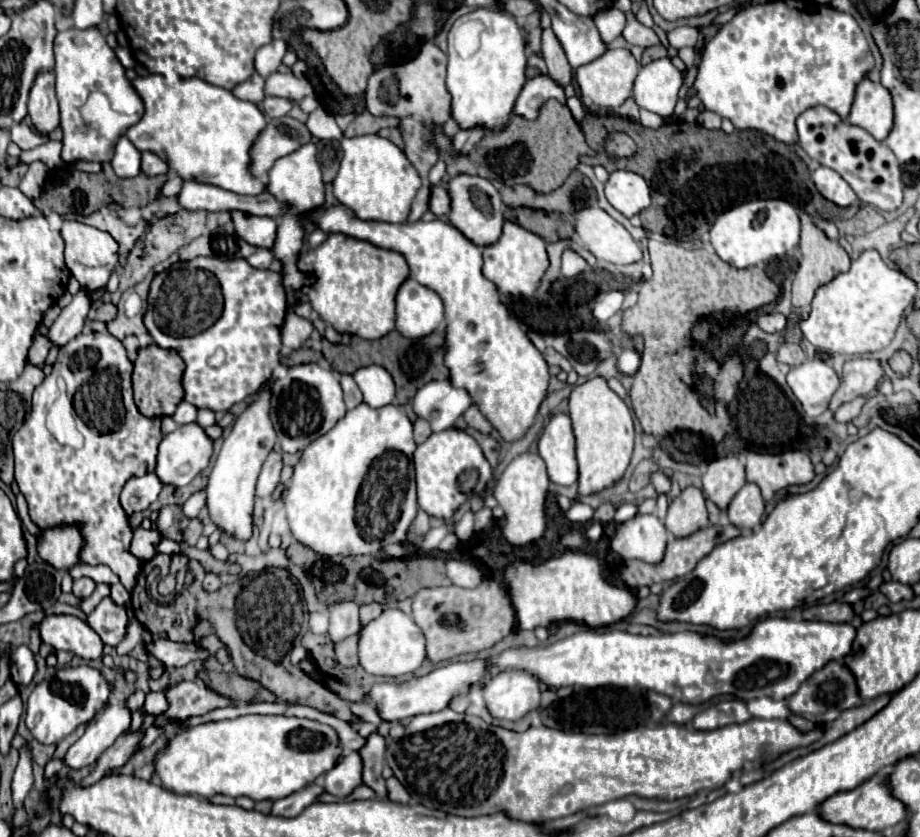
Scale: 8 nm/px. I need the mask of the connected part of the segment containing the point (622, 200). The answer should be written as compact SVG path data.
M632 171L610 173L604 191L610 205L628 219L650 207L650 187L638 173Z

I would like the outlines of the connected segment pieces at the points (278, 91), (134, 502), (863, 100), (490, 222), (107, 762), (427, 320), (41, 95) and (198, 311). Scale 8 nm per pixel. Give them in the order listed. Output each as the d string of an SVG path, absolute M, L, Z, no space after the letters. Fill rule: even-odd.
M272 73L266 79L266 95L284 97L284 99L290 99L294 103L298 103L300 99L304 99L312 91L314 89L312 89L308 79L298 79L292 73Z
M148 473L144 477L132 477L120 495L120 505L126 511L126 515L132 515L136 511L146 511L150 503L154 503L160 495L162 483L156 479L154 473Z
M862 79L862 83L856 87L848 123L862 127L876 141L884 141L894 125L894 105L890 91L882 83Z
M458 175L448 181L448 193L452 195L452 211L450 211L450 223L472 243L486 247L500 239L502 225L504 225L504 205L500 199L500 193L488 179L472 177L472 175Z
M138 731L136 733L124 733L124 735L120 735L116 739L116 743L98 757L96 767L78 785L80 787L90 787L90 785L98 783L104 775L108 775L112 769L122 767L132 757L132 753L134 753L136 745L140 743L140 739L142 739L142 735Z
M408 279L398 289L396 297L396 331L404 337L426 337L444 321L440 297L414 279Z
M44 73L36 77L36 83L28 99L28 113L30 113L32 125L40 133L52 133L58 127L60 113L58 113L58 99L54 93L52 73Z
M196 257L188 263L178 261L154 277L148 293L144 323L158 347L174 349L184 359L184 401L196 405L198 409L228 411L234 403L254 395L280 363L280 329L284 317L286 297L276 271L254 269L246 259L222 261L216 257Z

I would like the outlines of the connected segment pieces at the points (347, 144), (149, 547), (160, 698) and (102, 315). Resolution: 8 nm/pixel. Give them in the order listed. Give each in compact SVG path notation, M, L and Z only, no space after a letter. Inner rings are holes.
M364 135L354 139L342 139L344 159L334 179L334 197L344 207L352 209L358 219L404 223L410 215L410 205L422 179L406 155L388 139L378 135Z
M138 527L134 531L134 537L130 541L130 553L140 559L140 561L148 561L156 555L156 545L158 545L160 533L154 529L142 529Z
M148 691L146 693L146 701L144 705L140 707L140 711L144 715L156 715L160 711L164 711L164 707L168 707L166 699L164 699L164 693L162 691Z
M104 303L104 305L96 311L96 319L98 319L98 321L108 323L108 321L112 321L114 317L116 317L116 305L112 305L112 303Z

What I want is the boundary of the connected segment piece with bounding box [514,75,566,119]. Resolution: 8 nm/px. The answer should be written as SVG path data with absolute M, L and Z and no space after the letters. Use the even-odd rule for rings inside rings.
M540 75L534 77L530 81L526 81L516 107L514 107L514 115L522 115L526 119L536 119L538 117L538 109L550 99L556 97L558 101L566 103L566 95L564 89L550 77L550 75Z

